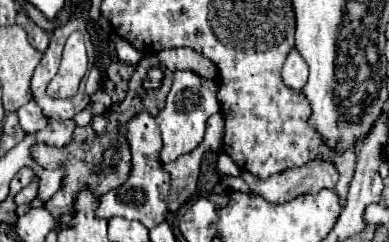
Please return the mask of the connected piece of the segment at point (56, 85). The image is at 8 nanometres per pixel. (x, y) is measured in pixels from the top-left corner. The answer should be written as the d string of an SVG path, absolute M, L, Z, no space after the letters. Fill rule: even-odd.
M75 31L63 49L63 59L59 65L59 73L51 79L47 87L47 95L55 99L67 99L77 93L77 87L87 71L87 51L83 43L83 35Z

